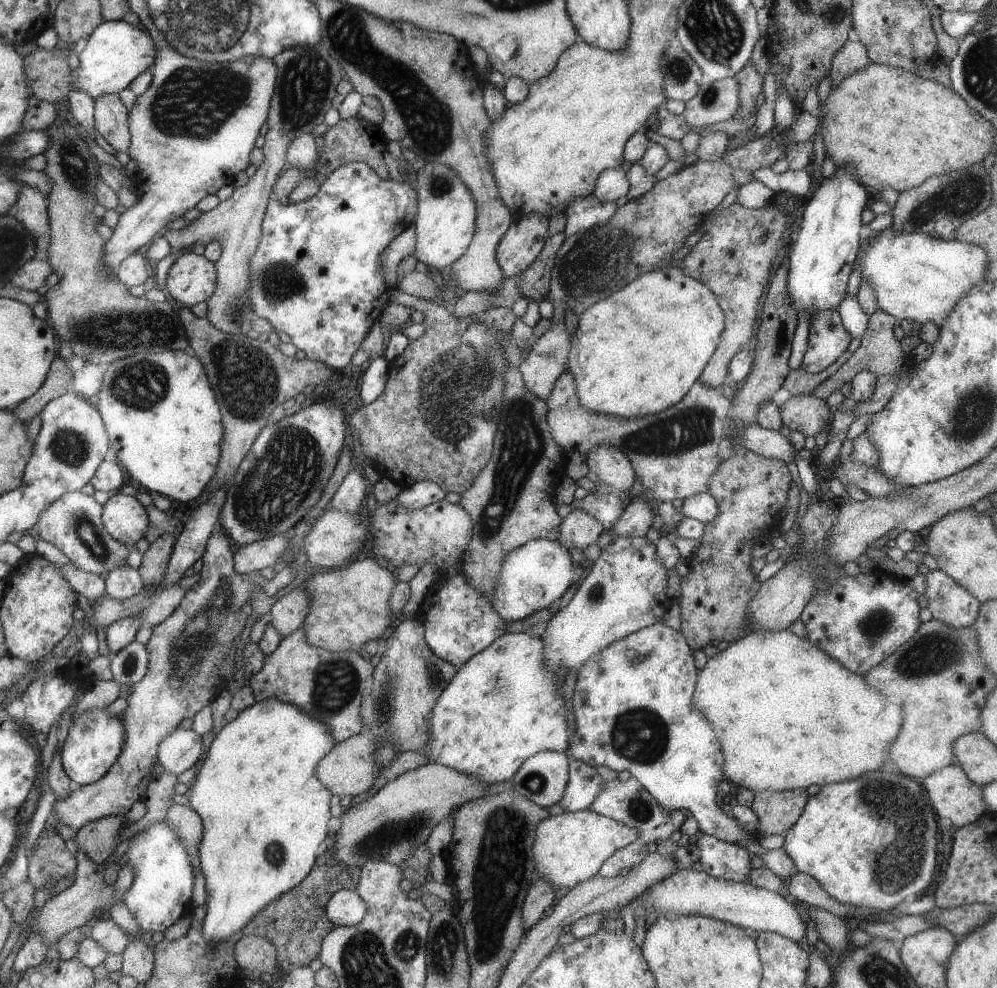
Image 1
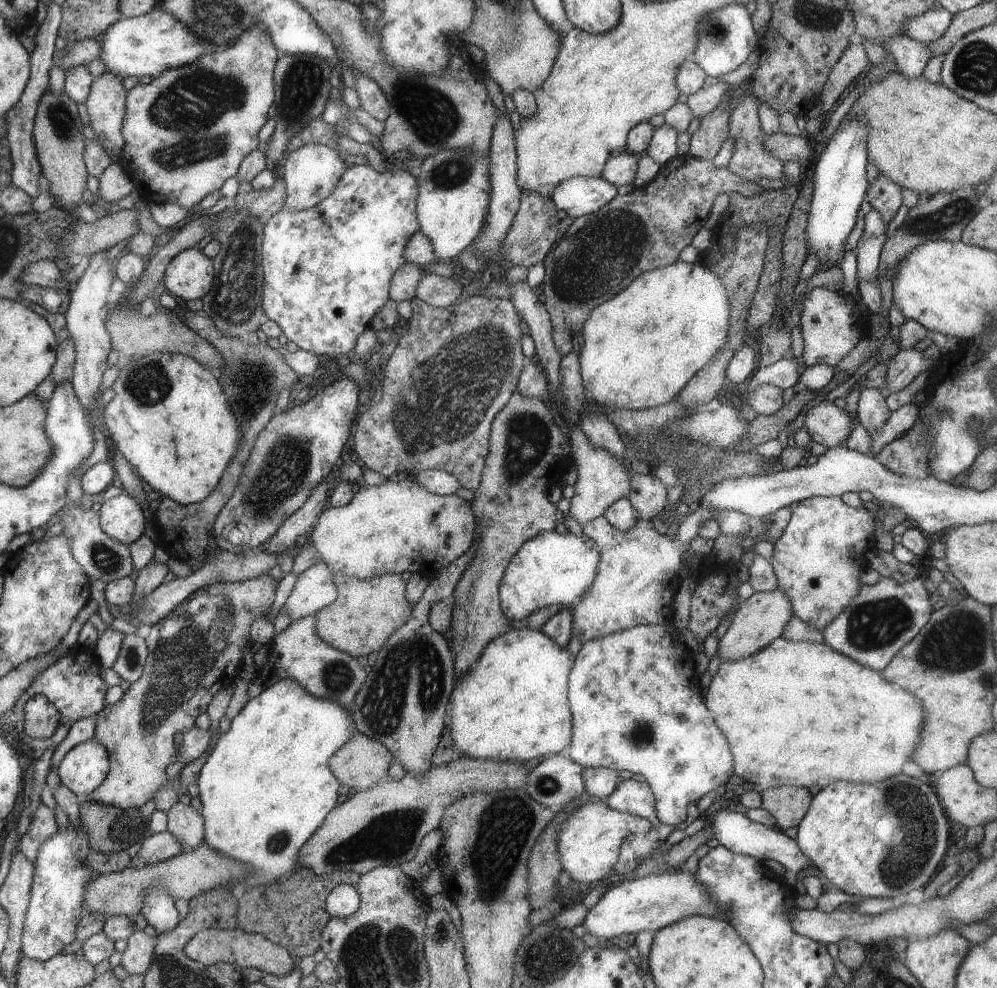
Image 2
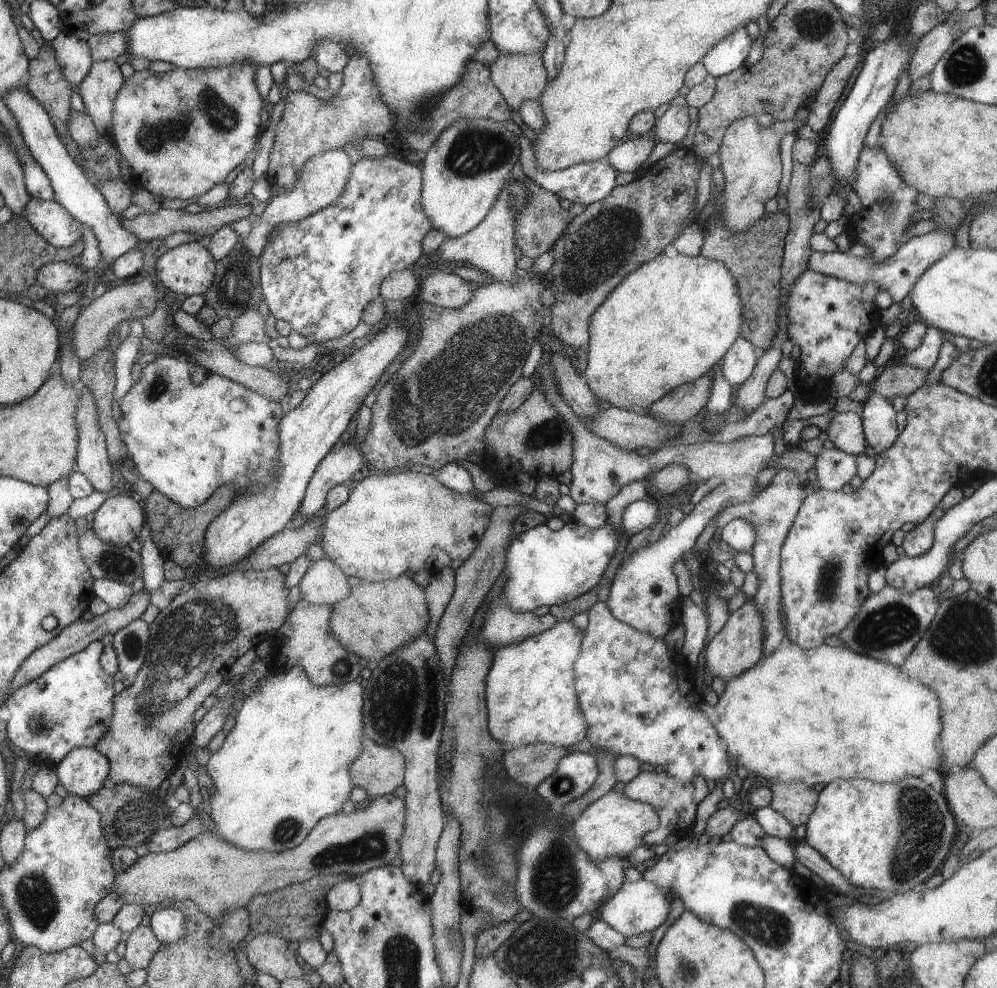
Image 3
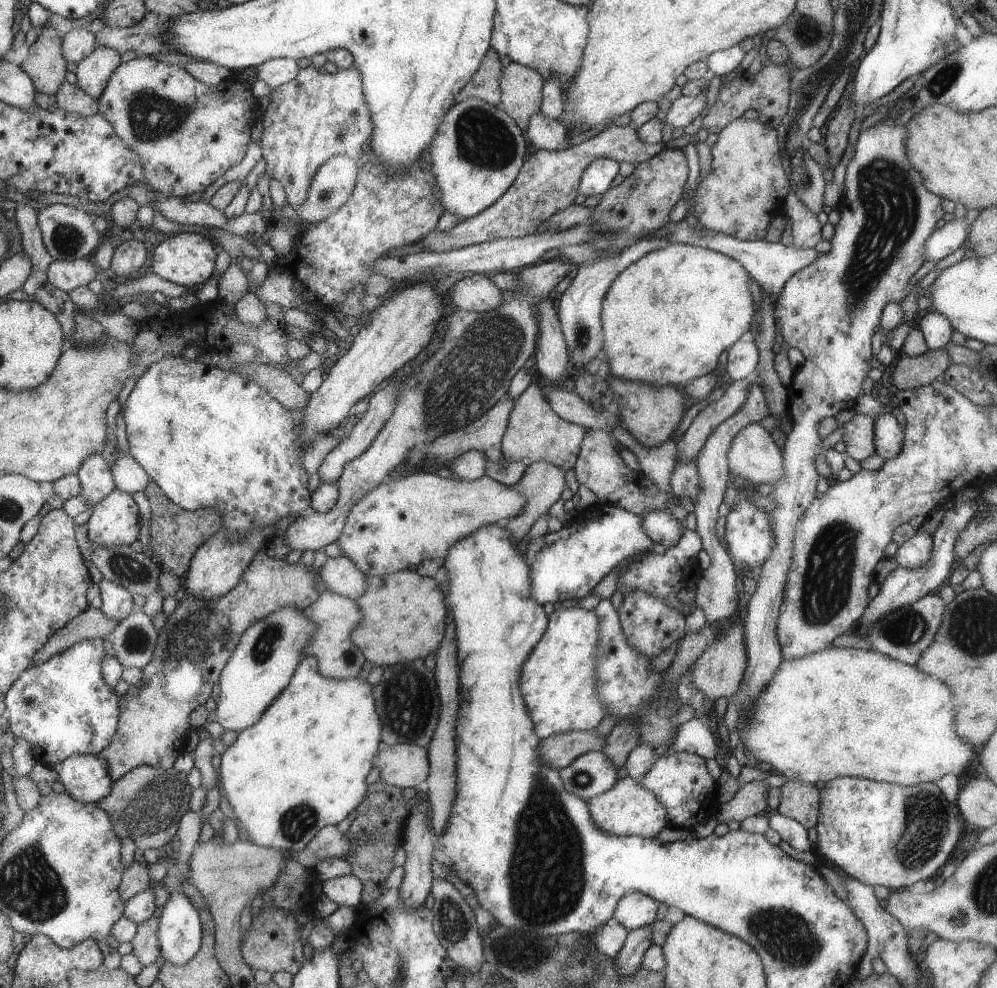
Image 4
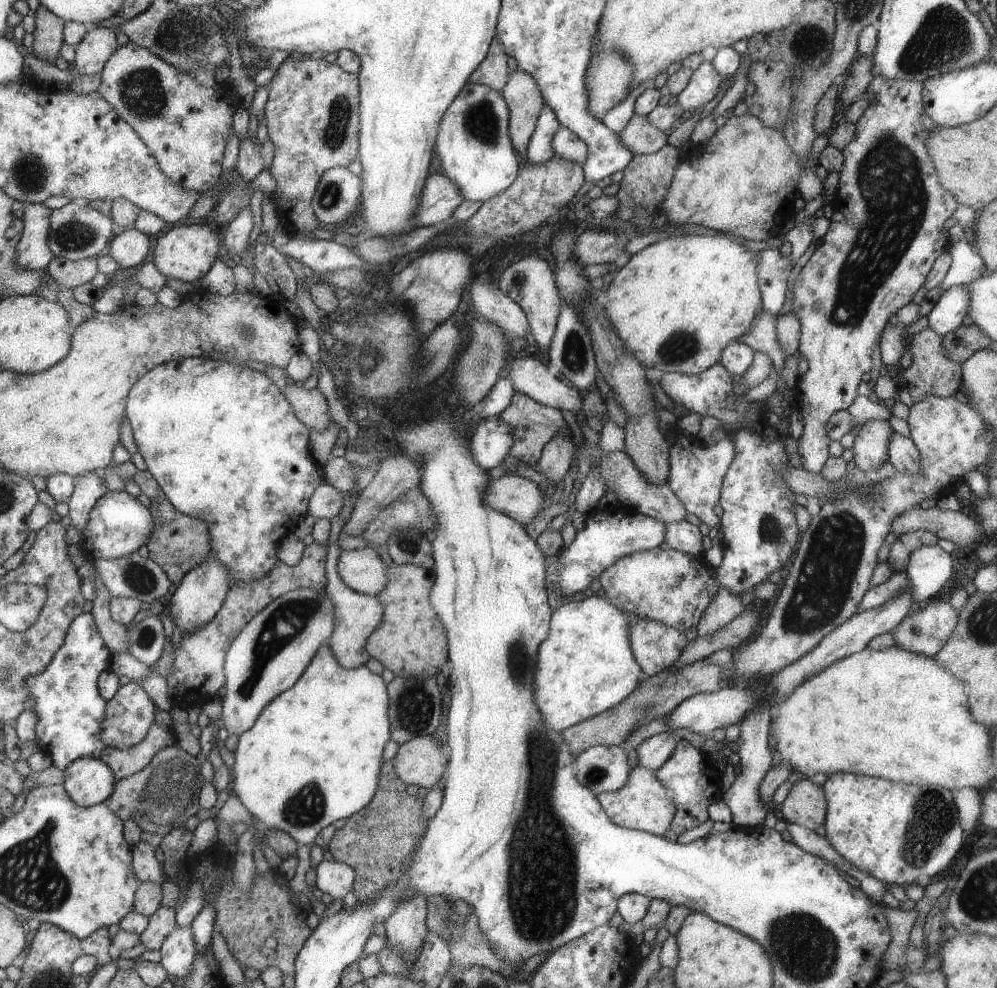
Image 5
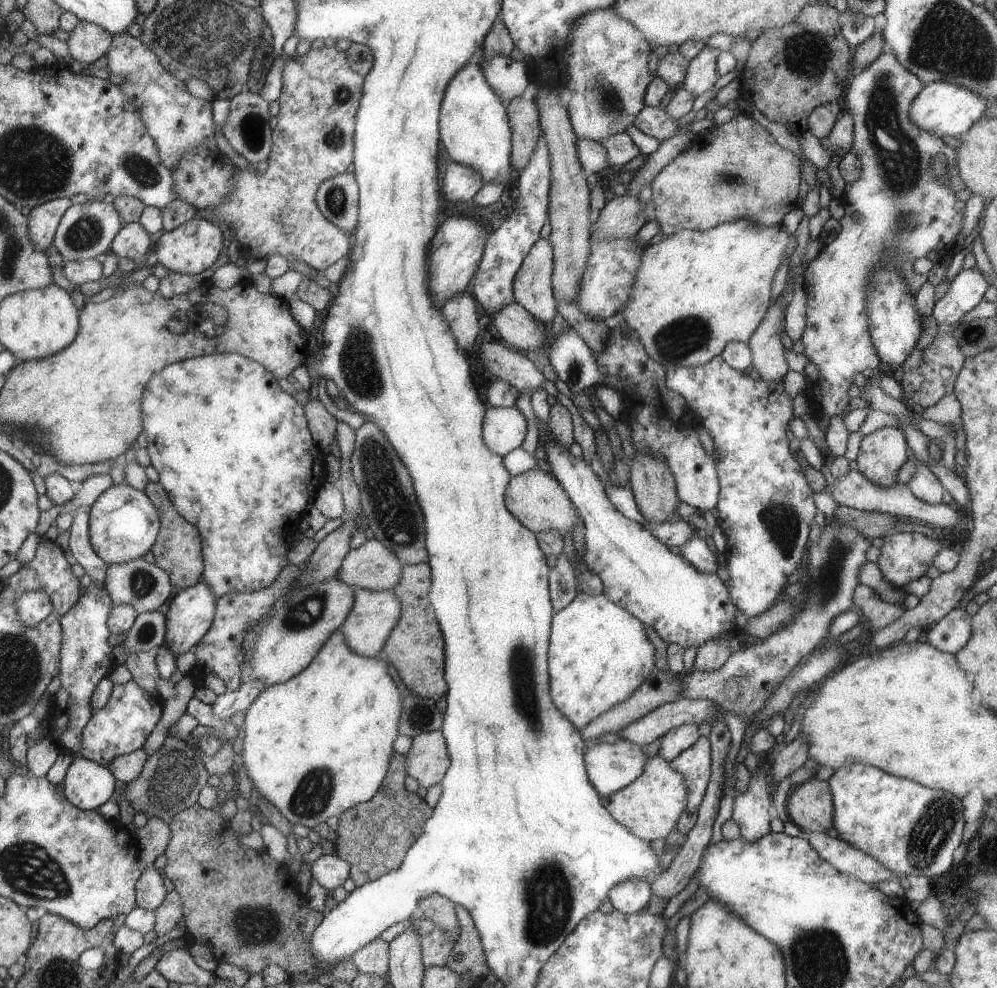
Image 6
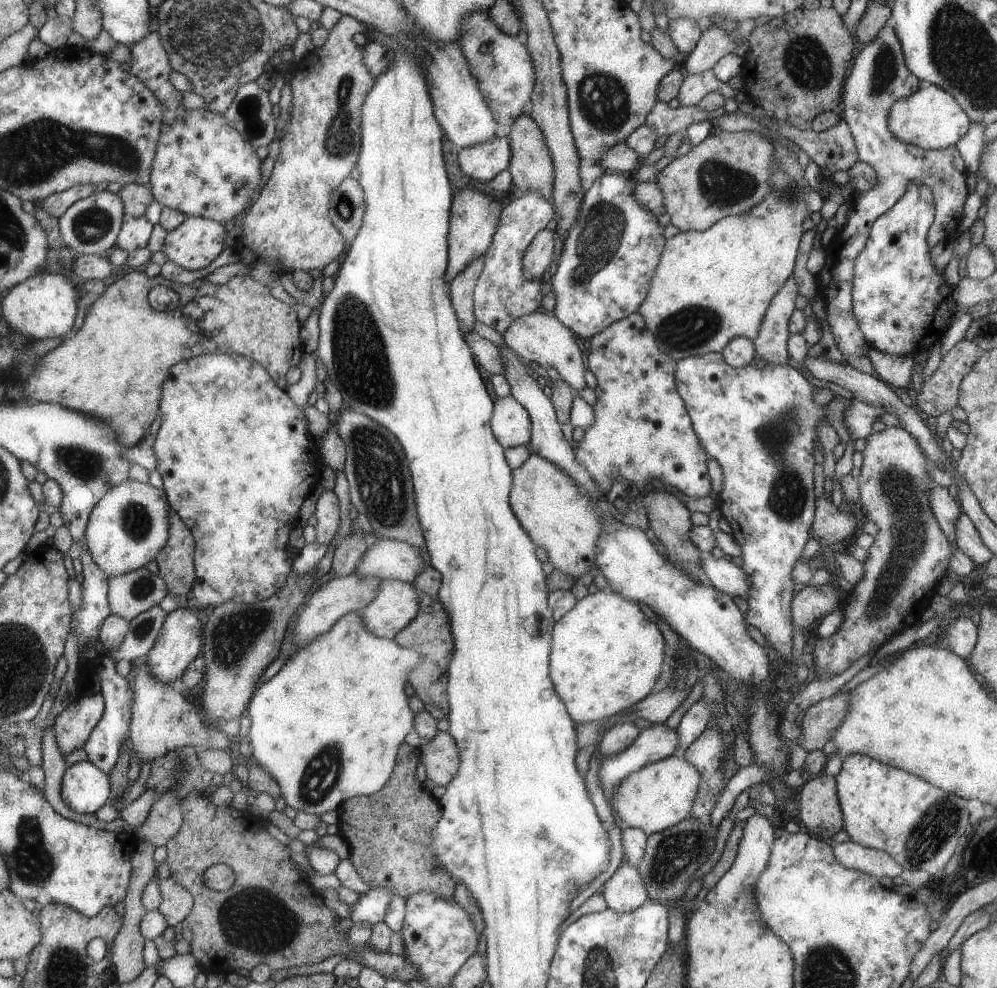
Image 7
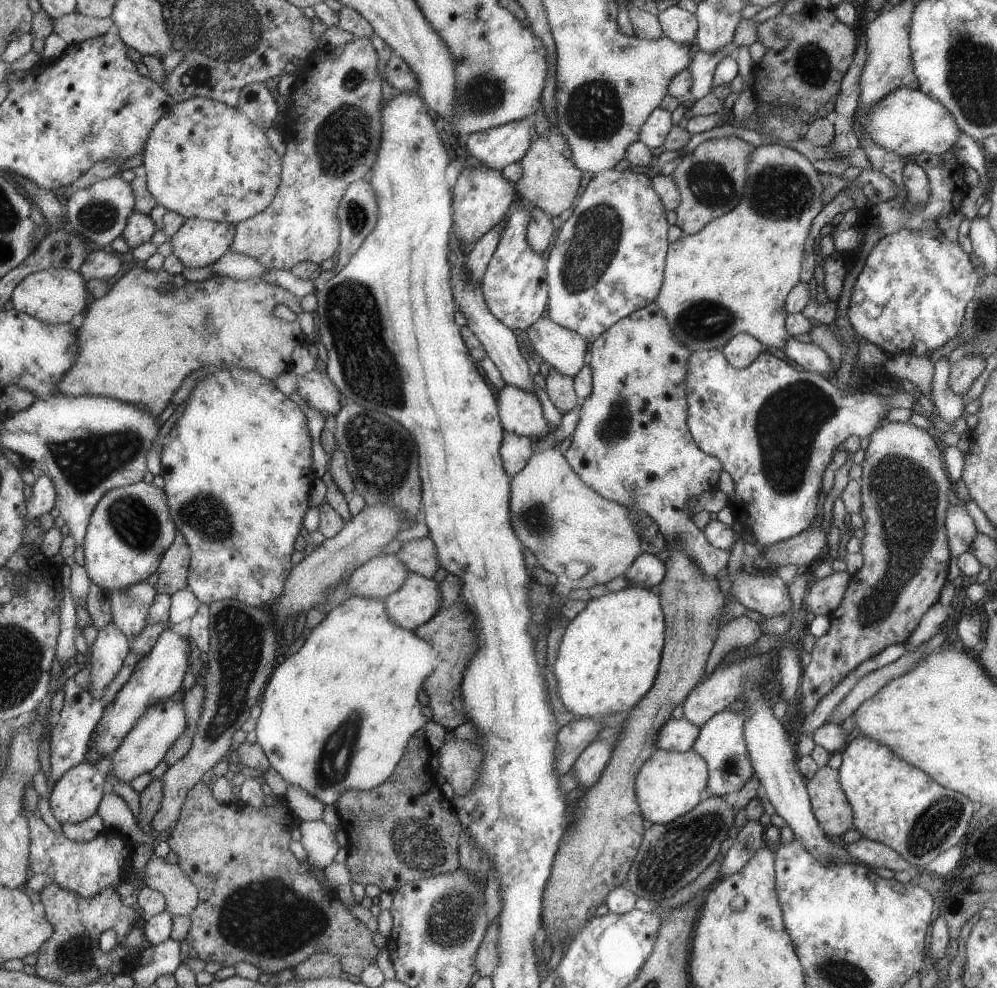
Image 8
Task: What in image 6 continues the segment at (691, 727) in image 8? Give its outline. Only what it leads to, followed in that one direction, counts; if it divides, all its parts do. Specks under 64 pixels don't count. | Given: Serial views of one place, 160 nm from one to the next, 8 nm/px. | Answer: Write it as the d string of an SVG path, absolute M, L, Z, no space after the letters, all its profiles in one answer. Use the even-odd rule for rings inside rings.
M619 739L585 749L586 773L599 796L613 795L642 774L648 757L641 746Z

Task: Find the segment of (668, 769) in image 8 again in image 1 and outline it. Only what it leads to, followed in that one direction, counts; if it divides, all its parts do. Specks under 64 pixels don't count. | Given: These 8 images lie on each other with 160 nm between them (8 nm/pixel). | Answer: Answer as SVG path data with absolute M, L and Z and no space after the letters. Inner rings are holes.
M589 808L549 815L537 824L537 834L532 842L535 872L540 873L561 893L597 875L599 867L615 851L637 838L637 829L593 812Z

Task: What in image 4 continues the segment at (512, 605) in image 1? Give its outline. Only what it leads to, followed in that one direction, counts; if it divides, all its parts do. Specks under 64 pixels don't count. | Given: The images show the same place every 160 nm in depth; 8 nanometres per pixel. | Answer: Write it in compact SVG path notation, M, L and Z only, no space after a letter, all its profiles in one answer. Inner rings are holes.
M599 504L591 506L589 519L580 523L572 521L557 532L545 532L542 536L529 537L525 554L530 568L530 595L535 604L570 603L577 596L588 595L611 568L616 568L624 559L644 552L653 542L643 532L641 515L621 508Z

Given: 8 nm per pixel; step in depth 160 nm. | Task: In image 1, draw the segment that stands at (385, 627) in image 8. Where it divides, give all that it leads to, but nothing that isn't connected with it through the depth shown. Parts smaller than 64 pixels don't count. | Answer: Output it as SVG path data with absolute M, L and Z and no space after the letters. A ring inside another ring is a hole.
M275 697L255 701L244 708L231 722L224 722L215 736L194 780L190 798L191 806L204 822L199 854L209 896L205 898L208 913L204 935L211 946L241 931L253 915L299 884L310 871L321 841L328 833L327 820L331 817L330 798L333 796L315 776L315 770L334 744L323 721Z

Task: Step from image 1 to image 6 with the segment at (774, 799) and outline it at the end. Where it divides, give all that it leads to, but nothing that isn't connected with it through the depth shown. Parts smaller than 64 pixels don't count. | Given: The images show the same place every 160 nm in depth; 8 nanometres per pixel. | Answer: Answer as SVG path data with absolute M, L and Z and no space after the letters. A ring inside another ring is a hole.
M814 775L798 785L786 800L787 818L802 832L824 833L831 826L831 791Z

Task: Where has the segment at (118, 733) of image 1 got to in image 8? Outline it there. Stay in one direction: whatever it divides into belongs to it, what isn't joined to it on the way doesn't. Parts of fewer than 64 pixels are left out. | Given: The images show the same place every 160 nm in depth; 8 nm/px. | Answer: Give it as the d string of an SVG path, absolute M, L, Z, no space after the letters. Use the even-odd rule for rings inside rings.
M95 763L74 766L53 786L50 805L60 823L83 822L98 813L105 790L106 775Z

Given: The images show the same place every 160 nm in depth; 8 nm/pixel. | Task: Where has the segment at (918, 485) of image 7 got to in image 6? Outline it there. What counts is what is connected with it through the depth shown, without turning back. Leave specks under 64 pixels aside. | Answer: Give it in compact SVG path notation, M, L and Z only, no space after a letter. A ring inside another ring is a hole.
M883 427L863 436L855 459L857 470L877 486L895 485L897 470L907 460L905 441L896 427ZM900 532L882 539L875 564L882 579L902 592L903 587L925 576L934 556L943 548L922 533Z

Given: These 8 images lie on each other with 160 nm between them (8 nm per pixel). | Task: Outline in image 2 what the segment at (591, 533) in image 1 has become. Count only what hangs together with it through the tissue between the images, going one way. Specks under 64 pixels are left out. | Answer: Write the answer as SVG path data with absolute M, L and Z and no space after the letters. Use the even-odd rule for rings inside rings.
M578 426L565 427L571 439L571 456L577 470L576 480L572 485L574 493L570 498L568 511L569 516L583 526L596 516L602 515L615 500L627 496L633 472L627 463L621 462L613 453L594 447Z

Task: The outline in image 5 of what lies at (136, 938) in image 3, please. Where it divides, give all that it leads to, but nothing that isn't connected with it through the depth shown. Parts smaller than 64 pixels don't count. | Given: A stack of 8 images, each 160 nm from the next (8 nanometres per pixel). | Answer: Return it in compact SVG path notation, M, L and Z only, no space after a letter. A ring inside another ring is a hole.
M160 906L150 916L149 926L140 934L140 940L147 950L161 949L166 938L174 931L176 908Z

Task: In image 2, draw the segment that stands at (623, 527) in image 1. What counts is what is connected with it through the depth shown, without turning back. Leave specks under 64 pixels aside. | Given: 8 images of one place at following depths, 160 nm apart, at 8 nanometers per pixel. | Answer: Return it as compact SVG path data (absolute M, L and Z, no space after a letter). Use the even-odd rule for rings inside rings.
M633 474L627 498L638 514L638 520L649 522L668 502L667 489L651 474Z

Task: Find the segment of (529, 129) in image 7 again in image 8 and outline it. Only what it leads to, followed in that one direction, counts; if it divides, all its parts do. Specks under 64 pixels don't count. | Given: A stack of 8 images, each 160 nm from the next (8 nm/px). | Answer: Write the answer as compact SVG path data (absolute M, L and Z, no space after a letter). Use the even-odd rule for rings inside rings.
M533 136L525 156L519 161L522 173L514 184L515 192L523 203L540 208L550 217L560 216L563 210L571 208L573 198L577 196L581 184L581 171L560 153L551 149L545 136Z

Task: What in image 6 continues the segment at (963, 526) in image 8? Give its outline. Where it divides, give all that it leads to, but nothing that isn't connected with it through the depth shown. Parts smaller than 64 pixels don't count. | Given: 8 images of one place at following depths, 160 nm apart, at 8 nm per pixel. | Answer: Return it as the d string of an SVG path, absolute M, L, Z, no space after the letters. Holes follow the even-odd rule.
M913 456L917 470L911 480L906 484L911 494L920 501L930 505L939 505L942 502L942 496L945 493L943 485L937 480L937 477L921 461L917 461Z

